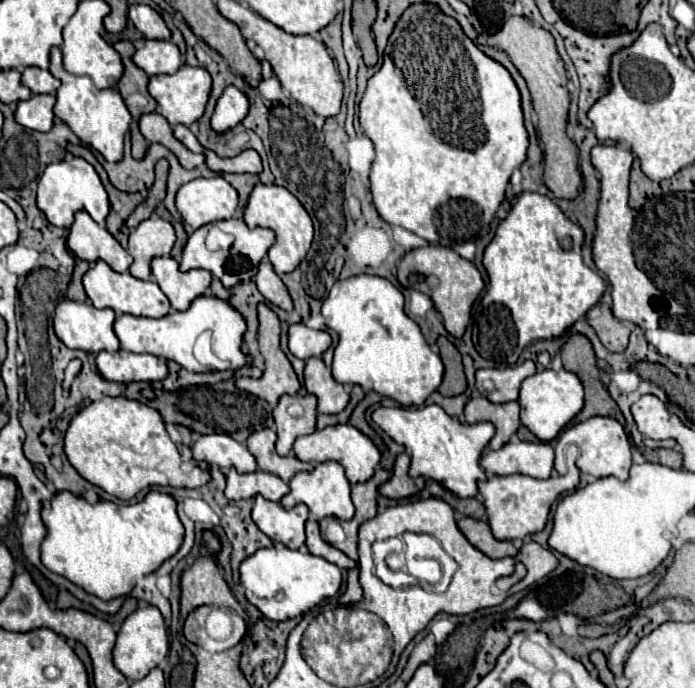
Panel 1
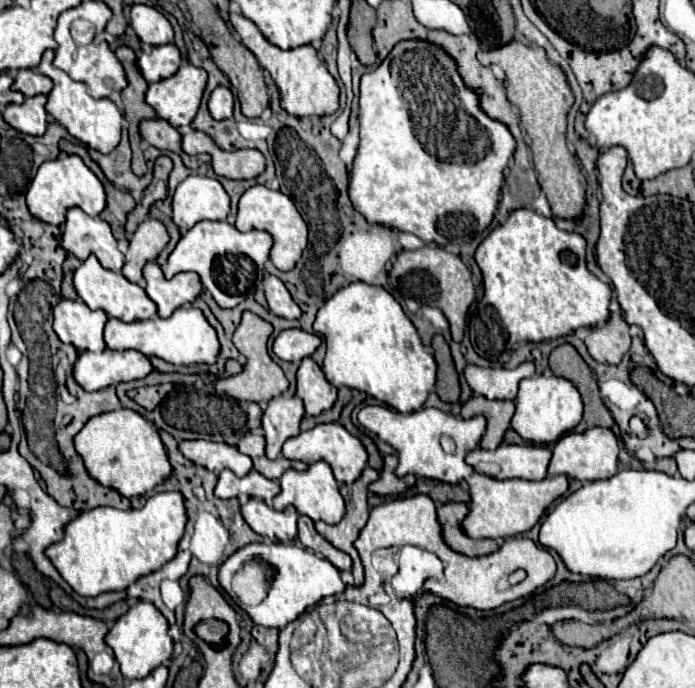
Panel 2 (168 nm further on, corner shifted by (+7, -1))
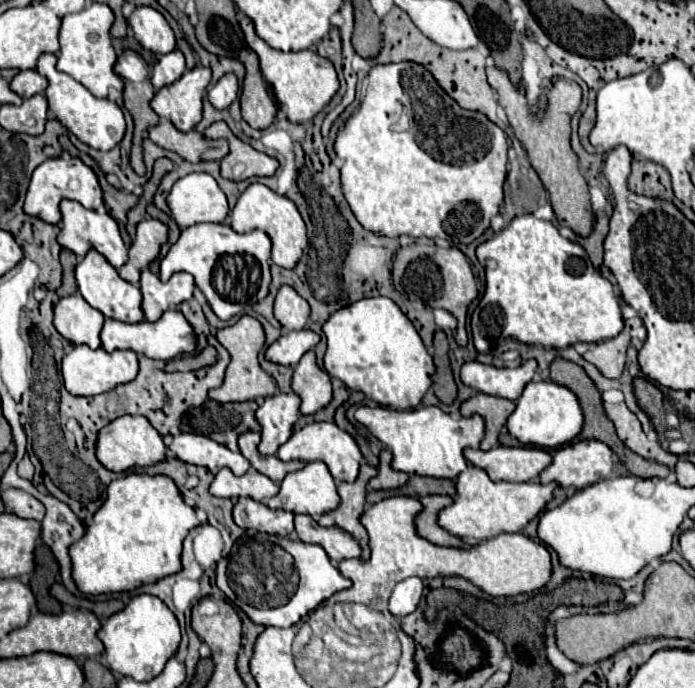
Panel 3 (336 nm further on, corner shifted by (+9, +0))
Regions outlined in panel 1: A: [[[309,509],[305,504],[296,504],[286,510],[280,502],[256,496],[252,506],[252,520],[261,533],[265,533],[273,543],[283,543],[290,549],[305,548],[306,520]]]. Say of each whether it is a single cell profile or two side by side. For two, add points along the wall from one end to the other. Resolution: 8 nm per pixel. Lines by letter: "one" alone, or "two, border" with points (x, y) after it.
A: one

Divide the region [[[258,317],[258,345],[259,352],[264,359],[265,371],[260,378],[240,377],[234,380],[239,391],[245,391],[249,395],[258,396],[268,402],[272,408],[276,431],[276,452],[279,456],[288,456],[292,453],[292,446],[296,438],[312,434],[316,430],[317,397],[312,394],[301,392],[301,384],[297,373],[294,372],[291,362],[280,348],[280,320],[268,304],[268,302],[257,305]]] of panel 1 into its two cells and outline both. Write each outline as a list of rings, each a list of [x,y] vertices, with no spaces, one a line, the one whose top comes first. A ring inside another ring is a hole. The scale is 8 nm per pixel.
[[[268,302],[260,303],[257,305],[257,317],[259,352],[264,359],[265,371],[261,374],[260,378],[255,379],[244,376],[234,380],[234,383],[239,391],[245,391],[249,395],[258,396],[259,399],[265,400],[271,408],[274,408],[283,395],[288,396],[300,393],[301,384],[299,379],[297,379],[297,373],[294,372],[291,362],[279,346],[281,327],[275,310],[271,308]]]
[[[306,392],[283,395],[272,408],[276,431],[276,452],[279,456],[292,453],[296,438],[316,430],[317,397]]]

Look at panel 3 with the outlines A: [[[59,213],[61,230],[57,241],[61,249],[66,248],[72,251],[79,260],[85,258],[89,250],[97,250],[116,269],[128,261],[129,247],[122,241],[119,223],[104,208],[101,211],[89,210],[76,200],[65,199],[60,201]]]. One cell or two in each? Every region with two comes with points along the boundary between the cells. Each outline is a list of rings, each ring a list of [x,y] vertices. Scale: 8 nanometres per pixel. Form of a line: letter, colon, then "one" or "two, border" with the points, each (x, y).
A: one

